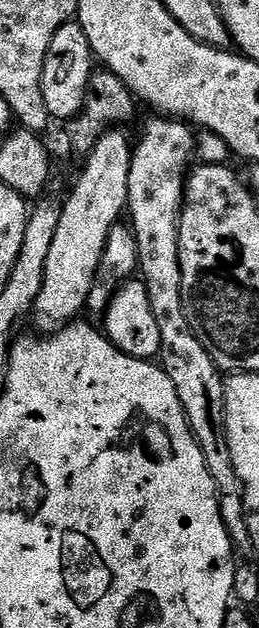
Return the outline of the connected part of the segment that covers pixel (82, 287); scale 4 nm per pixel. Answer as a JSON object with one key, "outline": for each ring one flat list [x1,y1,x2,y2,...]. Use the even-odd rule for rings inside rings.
{"outline":[[120,127,110,129,102,135,102,139,98,139,98,143,94,143,94,147,83,158,84,170,72,194,63,198,58,232,54,235,50,255,46,255,42,291,38,291,34,306,34,318,41,334,51,335,57,329,63,329,85,312,110,233,115,225,121,224,125,216,134,145,131,140,128,142,124,132]]}

